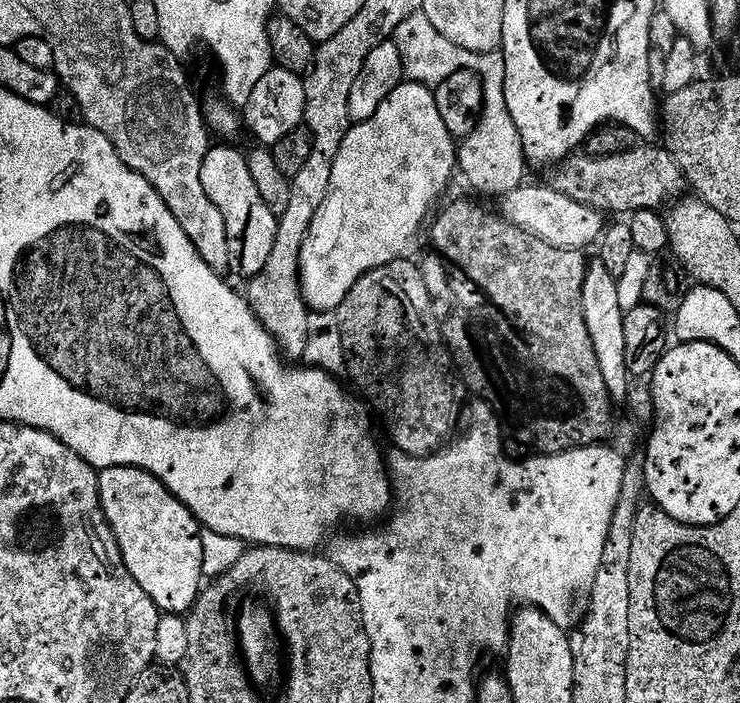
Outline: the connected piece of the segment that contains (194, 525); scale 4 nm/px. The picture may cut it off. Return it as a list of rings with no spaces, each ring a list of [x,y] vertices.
[[[106,468],[99,477],[100,505],[134,582],[150,594],[161,613],[184,616],[191,612],[205,579],[200,521],[143,468]]]

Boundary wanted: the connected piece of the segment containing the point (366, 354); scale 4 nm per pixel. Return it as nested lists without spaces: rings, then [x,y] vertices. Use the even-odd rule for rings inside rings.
[[[401,258],[370,270],[358,278],[358,282],[354,282],[350,294],[346,294],[335,313],[338,334],[342,338],[346,376],[356,383],[357,390],[368,399],[367,407],[377,417],[380,415],[384,419],[388,436],[393,440],[391,443],[401,448],[407,456],[436,455],[457,435],[460,396],[456,393],[458,376],[454,371],[454,361],[441,347],[442,328],[434,311],[434,301],[426,290],[421,265]]]

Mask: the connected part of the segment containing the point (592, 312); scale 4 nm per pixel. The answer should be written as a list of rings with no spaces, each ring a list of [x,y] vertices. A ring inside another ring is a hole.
[[[593,259],[587,265],[582,282],[582,314],[586,320],[586,330],[590,330],[590,342],[594,344],[594,354],[598,354],[598,366],[602,370],[602,379],[606,381],[606,390],[613,402],[624,402],[630,391],[630,377],[626,366],[626,330],[624,329],[624,311],[618,306],[618,277],[610,274],[599,259]]]

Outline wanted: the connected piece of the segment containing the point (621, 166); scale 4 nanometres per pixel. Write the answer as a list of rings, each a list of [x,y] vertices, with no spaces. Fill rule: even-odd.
[[[637,146],[634,150],[609,156],[573,154],[555,165],[553,172],[556,173],[550,180],[550,186],[566,198],[584,207],[594,208],[601,214],[608,214],[611,208],[625,214],[640,212],[644,208],[659,209],[659,204],[667,205],[685,195],[686,181],[667,148],[648,147],[652,146]]]

